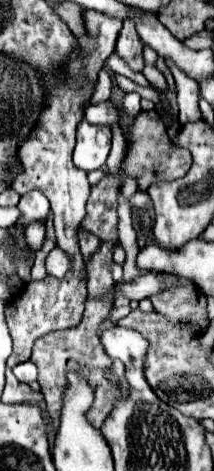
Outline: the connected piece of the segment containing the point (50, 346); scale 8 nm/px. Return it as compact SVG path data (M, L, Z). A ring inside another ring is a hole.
M106 241L102 243L102 247L90 257L88 261L88 301L86 301L86 311L84 311L84 319L80 325L68 329L68 331L56 331L56 333L48 333L44 337L40 337L34 345L32 351L32 361L38 367L38 383L40 383L40 391L46 399L46 411L52 419L52 425L56 429L58 425L58 417L60 417L60 405L62 405L62 391L66 385L66 373L68 371L80 371L90 385L94 385L96 391L96 399L92 409L88 411L88 419L92 425L102 427L104 419L108 417L108 413L112 411L112 405L118 397L126 397L126 379L124 379L124 365L120 361L110 359L102 345L100 345L100 337L96 333L98 325L108 319L108 313L112 309L112 299L102 299L102 297L110 297L112 287L114 287L114 279L110 273L110 263L114 263L112 259L112 251L114 251L114 243Z

